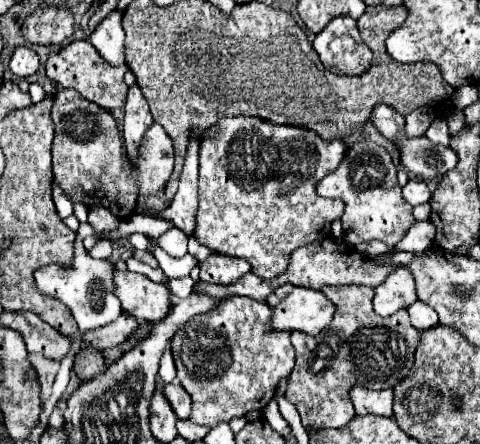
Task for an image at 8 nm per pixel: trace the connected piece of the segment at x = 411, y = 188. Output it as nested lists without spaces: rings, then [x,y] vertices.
[[[410,178],[408,184],[402,188],[402,194],[404,194],[404,200],[412,206],[418,206],[418,204],[424,204],[430,200],[430,190],[428,190],[428,184],[422,182],[422,180],[414,180]]]

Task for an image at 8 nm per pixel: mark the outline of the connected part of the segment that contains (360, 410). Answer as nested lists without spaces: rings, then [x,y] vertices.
[[[354,386],[350,390],[350,398],[354,402],[356,414],[380,414],[380,416],[392,416],[392,390],[366,390],[362,386]]]

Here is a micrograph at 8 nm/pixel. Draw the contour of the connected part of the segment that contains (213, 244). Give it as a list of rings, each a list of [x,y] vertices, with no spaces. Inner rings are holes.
[[[258,116],[220,118],[204,132],[200,142],[200,202],[194,228],[196,240],[218,254],[248,260],[252,272],[264,280],[282,274],[292,250],[306,246],[312,240],[332,236],[330,224],[344,212],[344,202],[340,198],[322,198],[316,192],[316,184],[340,166],[344,150],[346,144],[342,140],[324,142],[312,130],[298,126],[272,124],[268,120],[260,120]]]

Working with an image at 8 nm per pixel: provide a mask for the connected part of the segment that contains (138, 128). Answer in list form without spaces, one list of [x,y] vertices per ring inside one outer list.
[[[132,86],[126,98],[124,106],[124,142],[126,142],[126,152],[130,158],[136,158],[136,150],[140,146],[140,140],[146,132],[146,128],[152,124],[152,114],[148,110],[148,104],[140,92],[138,86]]]

